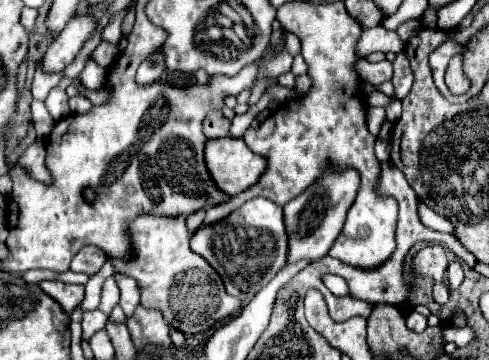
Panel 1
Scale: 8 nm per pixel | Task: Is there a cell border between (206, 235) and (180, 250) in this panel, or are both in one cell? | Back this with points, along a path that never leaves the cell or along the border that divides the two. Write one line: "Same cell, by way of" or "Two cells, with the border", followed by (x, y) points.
Two cells, with the border (190, 233), (189, 244), (191, 250), (199, 256), (203, 256), (223, 279), (227, 292), (244, 303)

